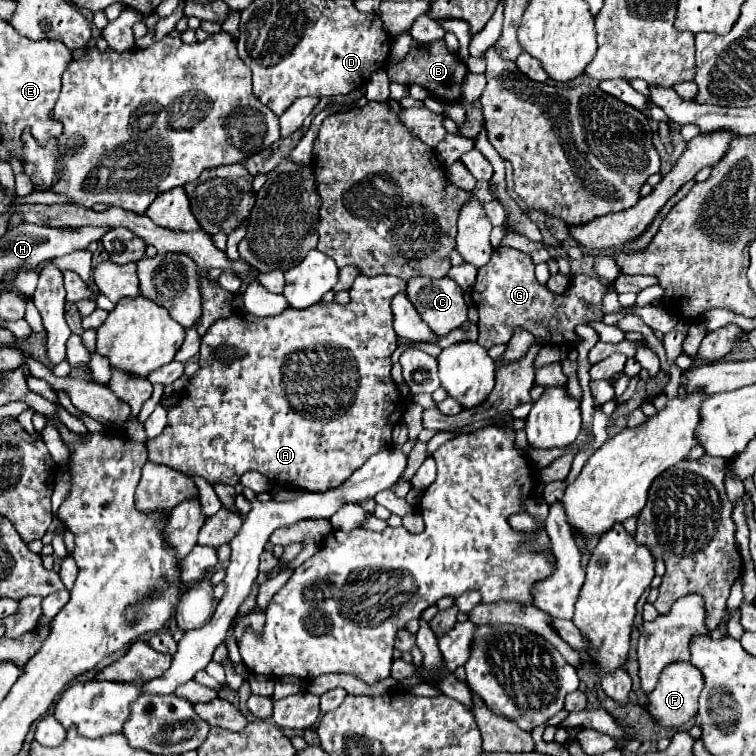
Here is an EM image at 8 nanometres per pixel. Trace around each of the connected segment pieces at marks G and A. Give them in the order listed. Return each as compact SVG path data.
M505 246L497 248L493 252L489 264L479 270L477 282L473 286L473 302L475 302L477 312L479 312L479 340L477 342L483 348L491 348L495 344L507 344L511 340L515 328L523 328L523 330L531 332L535 336L535 340L541 344L575 344L575 340L577 340L575 326L577 324L599 322L605 316L603 296L607 292L607 286L597 276L574 275L567 290L563 294L555 294L545 284L537 282L533 270L535 270L535 264L533 264L529 254L519 252L515 248L505 248Z
M357 276L353 286L351 286L351 302L347 306L339 306L337 302L317 302L311 308L305 310L293 310L287 308L283 314L273 316L273 318L259 318L253 316L243 308L243 298L241 292L235 292L233 304L231 304L231 314L227 318L219 318L211 324L207 334L201 338L201 356L199 356L199 370L197 374L189 380L189 386L185 390L185 396L179 400L177 406L169 410L169 422L167 428L147 442L149 450L149 460L157 464L171 466L179 472L187 474L197 474L203 476L209 484L239 484L239 474L257 470L265 474L271 482L283 484L295 490L331 490L333 486L341 486L371 454L377 454L379 450L391 448L391 432L393 426L403 418L407 410L405 398L399 394L393 378L391 378L391 354L397 348L397 334L393 330L393 318L391 318L391 300L399 290L405 290L407 282L395 276Z

